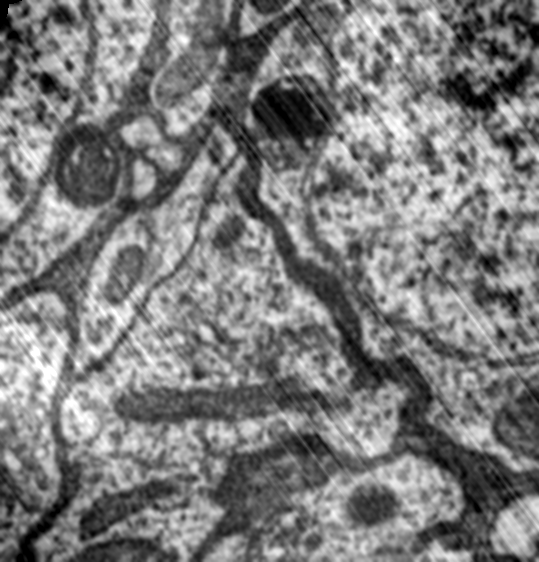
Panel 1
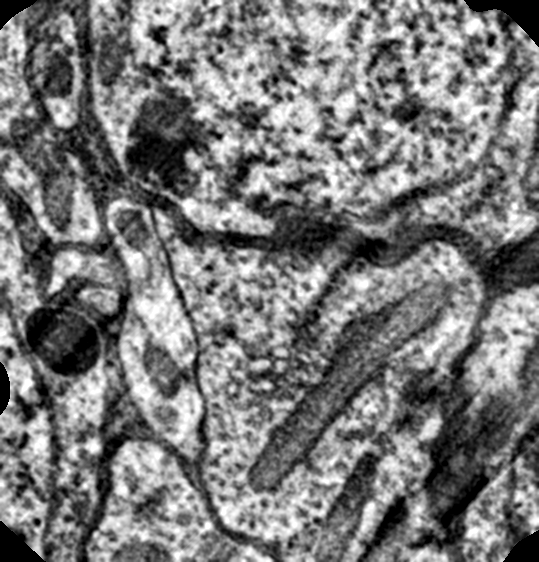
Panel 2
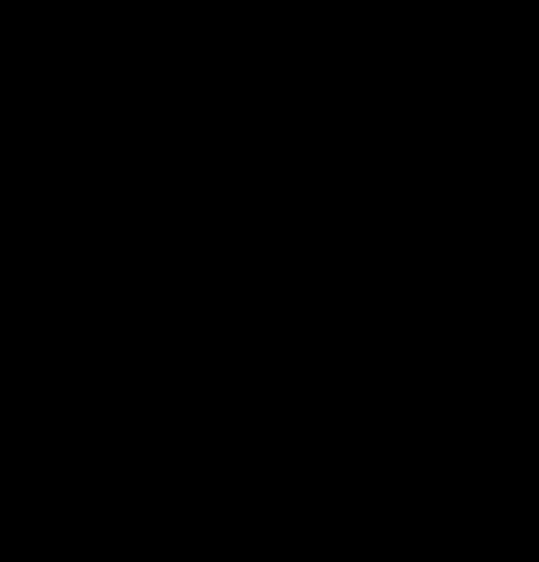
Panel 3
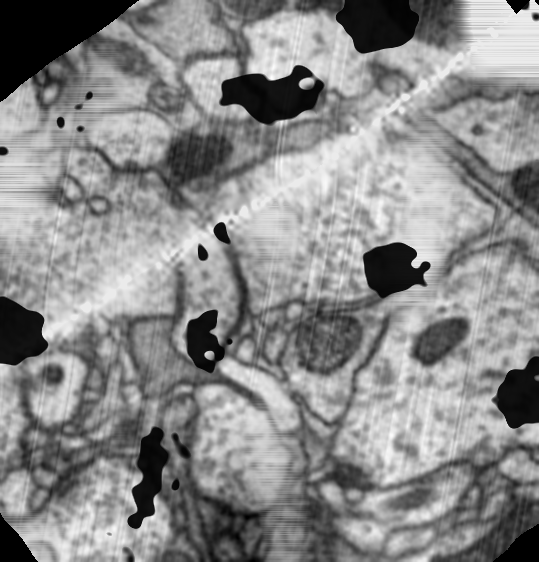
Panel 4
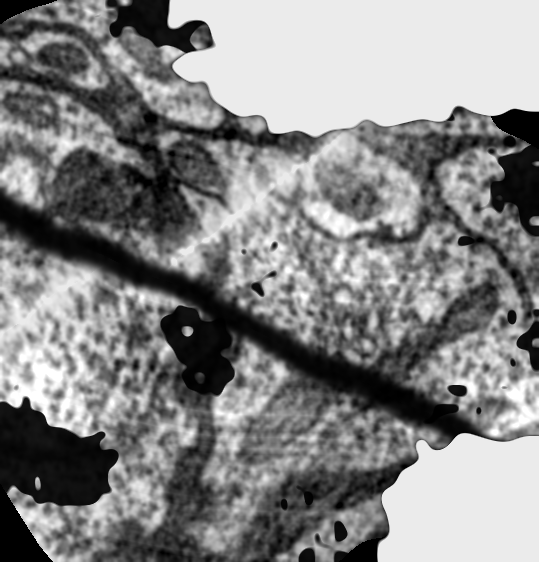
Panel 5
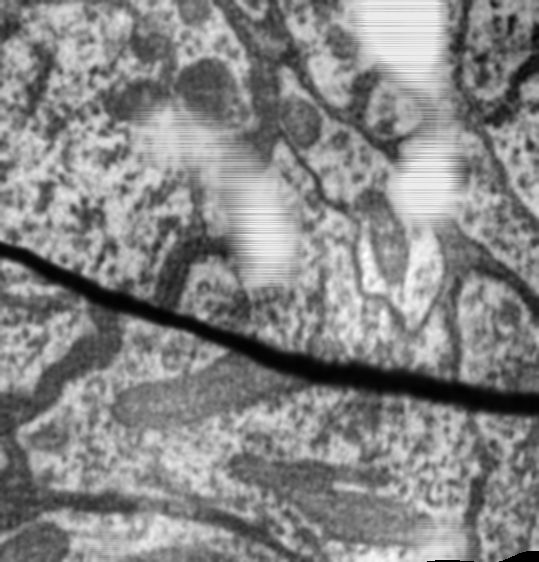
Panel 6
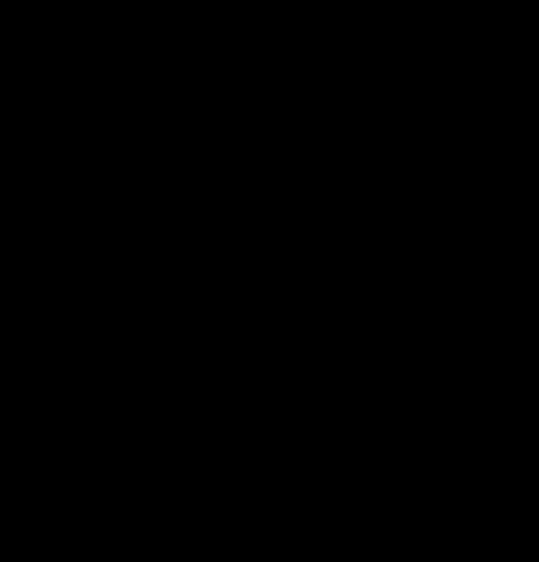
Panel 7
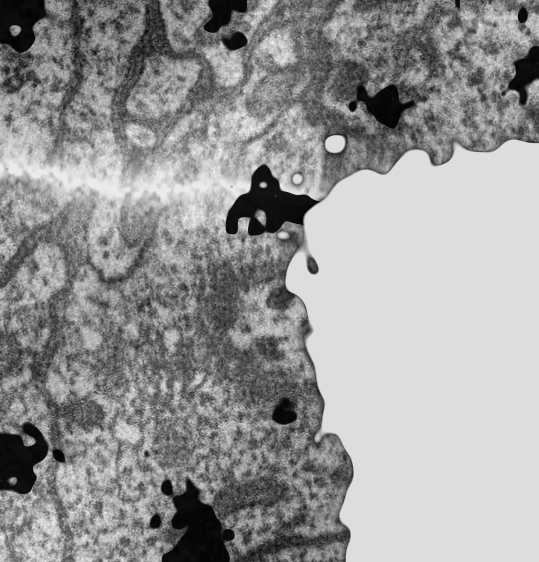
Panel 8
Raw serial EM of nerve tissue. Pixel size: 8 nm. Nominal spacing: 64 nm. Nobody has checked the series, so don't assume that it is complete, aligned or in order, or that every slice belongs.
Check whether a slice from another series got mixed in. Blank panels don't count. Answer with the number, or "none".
4

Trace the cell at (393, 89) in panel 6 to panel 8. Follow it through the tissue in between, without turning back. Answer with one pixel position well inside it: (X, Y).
(165, 83)

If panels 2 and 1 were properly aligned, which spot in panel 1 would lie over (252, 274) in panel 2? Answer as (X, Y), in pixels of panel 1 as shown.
(263, 264)

